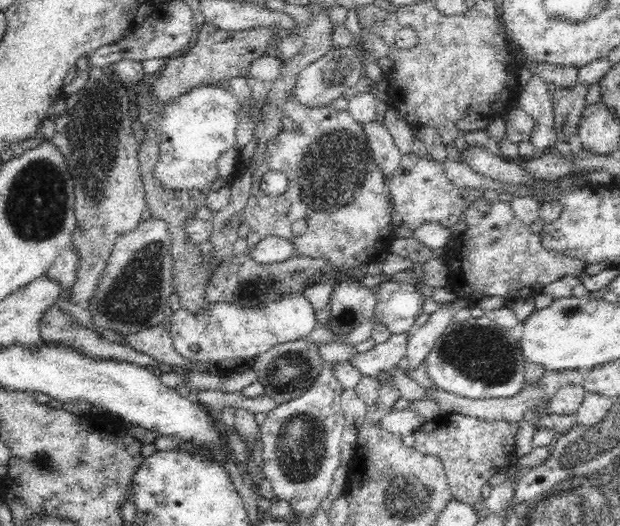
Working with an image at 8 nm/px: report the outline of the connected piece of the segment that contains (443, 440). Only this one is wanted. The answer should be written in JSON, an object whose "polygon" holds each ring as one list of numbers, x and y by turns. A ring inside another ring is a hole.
{"polygon":[[441,412,432,420,424,422,420,428,414,432,414,446,419,453,424,455,440,457,444,465,447,481,451,490,453,499,464,501,464,503,476,504,481,497,481,488,484,484,493,483,505,471,509,470,508,466,516,458,514,453,515,433,510,431,511,423,504,420,494,420,488,422,476,418,475,416,464,416,463,414]]}

